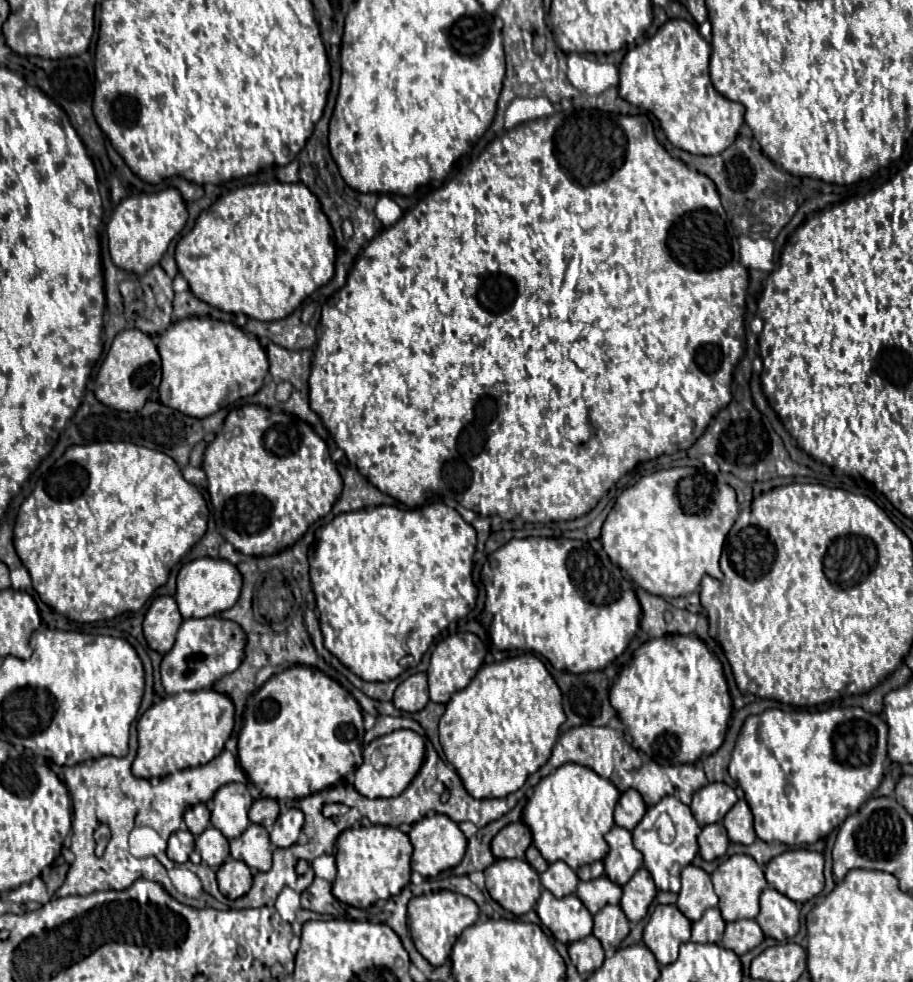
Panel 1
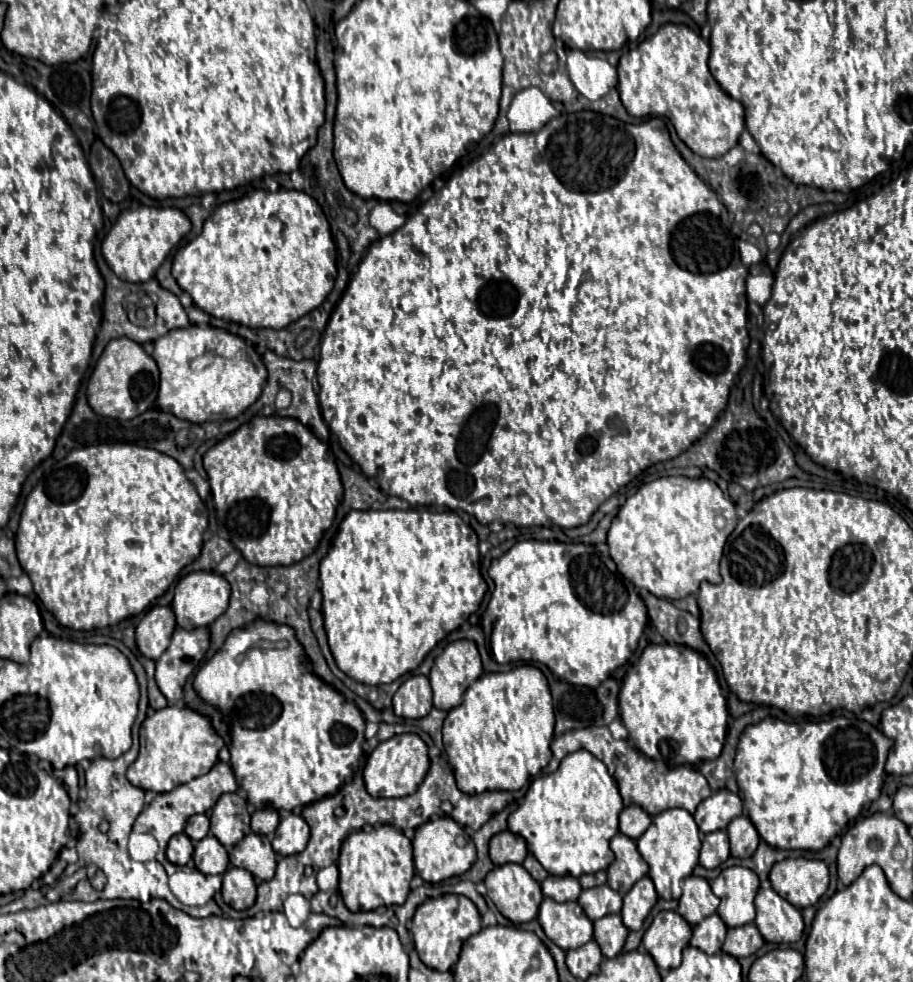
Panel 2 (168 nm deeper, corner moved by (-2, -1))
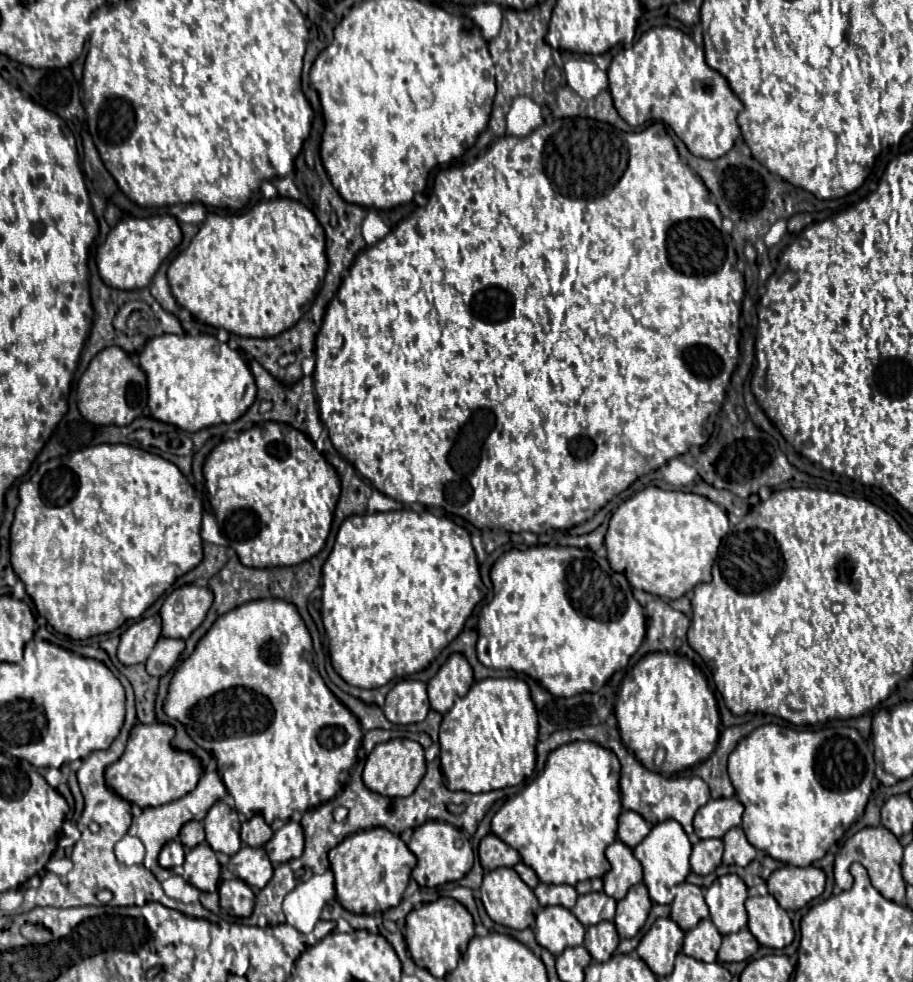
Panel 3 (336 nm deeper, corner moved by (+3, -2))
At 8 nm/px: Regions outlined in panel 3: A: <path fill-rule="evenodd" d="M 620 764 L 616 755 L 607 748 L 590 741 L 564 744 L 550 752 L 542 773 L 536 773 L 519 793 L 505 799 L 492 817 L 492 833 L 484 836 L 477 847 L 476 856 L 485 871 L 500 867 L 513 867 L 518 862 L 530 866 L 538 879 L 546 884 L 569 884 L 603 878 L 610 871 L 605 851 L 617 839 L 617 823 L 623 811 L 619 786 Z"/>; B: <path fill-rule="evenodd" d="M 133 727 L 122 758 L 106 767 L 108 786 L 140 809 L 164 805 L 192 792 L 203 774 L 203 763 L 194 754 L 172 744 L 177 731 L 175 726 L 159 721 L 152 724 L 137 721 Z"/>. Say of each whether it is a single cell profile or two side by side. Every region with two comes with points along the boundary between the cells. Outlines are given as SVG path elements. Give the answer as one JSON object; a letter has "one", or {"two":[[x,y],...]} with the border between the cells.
{"A":{"two":[[492,833],[508,843],[517,852],[521,860]]},"B":"one"}

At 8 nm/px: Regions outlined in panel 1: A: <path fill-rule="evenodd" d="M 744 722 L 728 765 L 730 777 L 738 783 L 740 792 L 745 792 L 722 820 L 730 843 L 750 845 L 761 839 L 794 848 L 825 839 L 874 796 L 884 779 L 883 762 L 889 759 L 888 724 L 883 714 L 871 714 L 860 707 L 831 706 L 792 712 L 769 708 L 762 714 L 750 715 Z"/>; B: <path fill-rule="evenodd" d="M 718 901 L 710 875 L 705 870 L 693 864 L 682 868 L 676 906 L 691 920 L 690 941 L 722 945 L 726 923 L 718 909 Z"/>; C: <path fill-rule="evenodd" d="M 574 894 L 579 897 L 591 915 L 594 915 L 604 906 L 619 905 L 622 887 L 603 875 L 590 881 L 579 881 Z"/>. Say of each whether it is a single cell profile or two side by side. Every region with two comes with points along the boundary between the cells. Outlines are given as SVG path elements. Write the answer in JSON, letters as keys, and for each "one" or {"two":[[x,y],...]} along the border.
{"A":{"two":[[742,797],[752,814],[753,829],[757,838]]},"B":{"two":[[717,907],[708,908],[691,922]]},"C":"one"}

